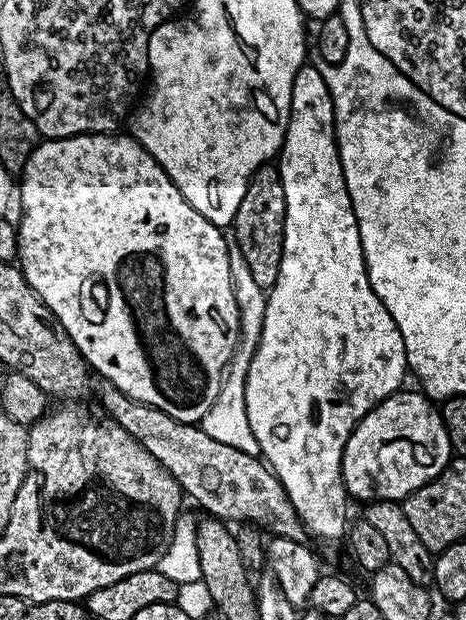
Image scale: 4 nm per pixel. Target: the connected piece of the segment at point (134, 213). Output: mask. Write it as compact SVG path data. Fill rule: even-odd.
M86 133L85 135L77 135L76 137L57 137L54 139L40 140L39 146L33 151L33 155L29 155L29 163L25 163L21 174L21 180L17 185L17 201L23 204L23 218L18 218L17 228L19 230L19 256L17 264L25 275L25 279L29 283L29 287L33 287L33 291L45 303L45 307L49 307L49 311L59 320L59 325L69 335L69 339L79 349L79 353L84 361L92 370L95 369L104 378L104 382L110 383L116 389L121 390L125 395L129 395L133 400L140 401L146 405L157 407L161 411L165 411L173 419L184 421L186 425L194 425L202 422L203 416L209 411L209 407L213 407L213 403L217 399L217 395L223 386L223 374L227 372L227 364L231 362L233 351L239 342L239 316L237 315L237 299L233 299L233 283L231 282L231 272L229 271L229 255L227 254L228 238L223 238L224 230L218 225L209 223L209 219L205 219L205 215L201 215L190 203L185 199L185 195L181 195L181 191L177 191L177 187L173 183L173 179L169 179L167 172L161 167L161 163L157 163L157 159L153 159L153 155L149 155L149 151L145 151L145 147L141 147L141 143L137 143L129 135L112 135L110 133Z

